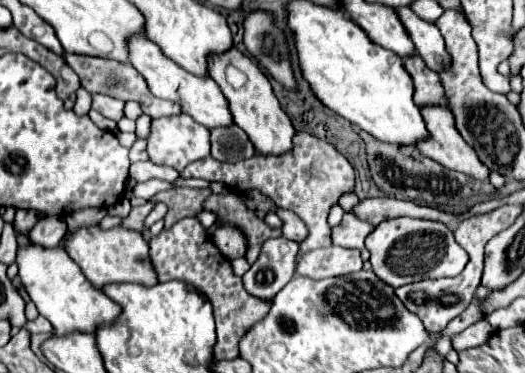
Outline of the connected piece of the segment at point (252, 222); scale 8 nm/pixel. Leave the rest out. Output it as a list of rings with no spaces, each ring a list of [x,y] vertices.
[[[211,194],[203,202],[203,210],[209,210],[217,216],[217,226],[231,224],[243,232],[243,236],[247,238],[245,260],[249,264],[253,264],[257,260],[261,242],[265,242],[267,238],[281,236],[279,230],[269,228],[261,218],[255,216],[255,212],[249,212],[249,208],[245,208],[245,204],[241,202],[241,198],[237,194],[225,194],[225,196]]]

